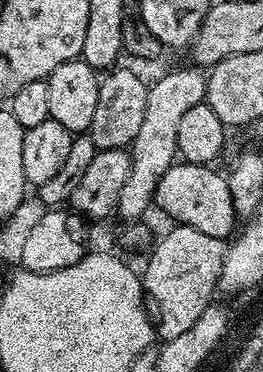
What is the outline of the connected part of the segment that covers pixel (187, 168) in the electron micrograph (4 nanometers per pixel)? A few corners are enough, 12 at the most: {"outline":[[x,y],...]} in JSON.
{"outline":[[175,162],[153,204],[177,224],[226,239],[238,216],[229,180]]}

